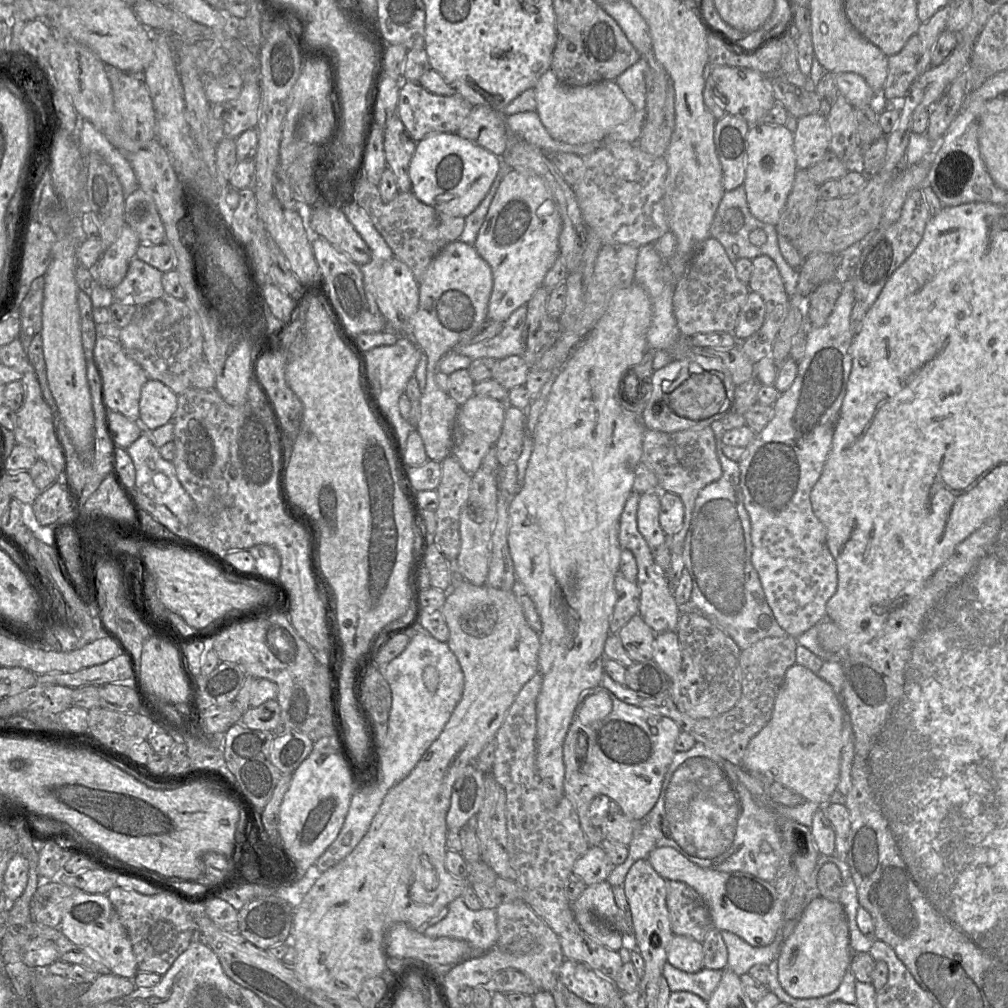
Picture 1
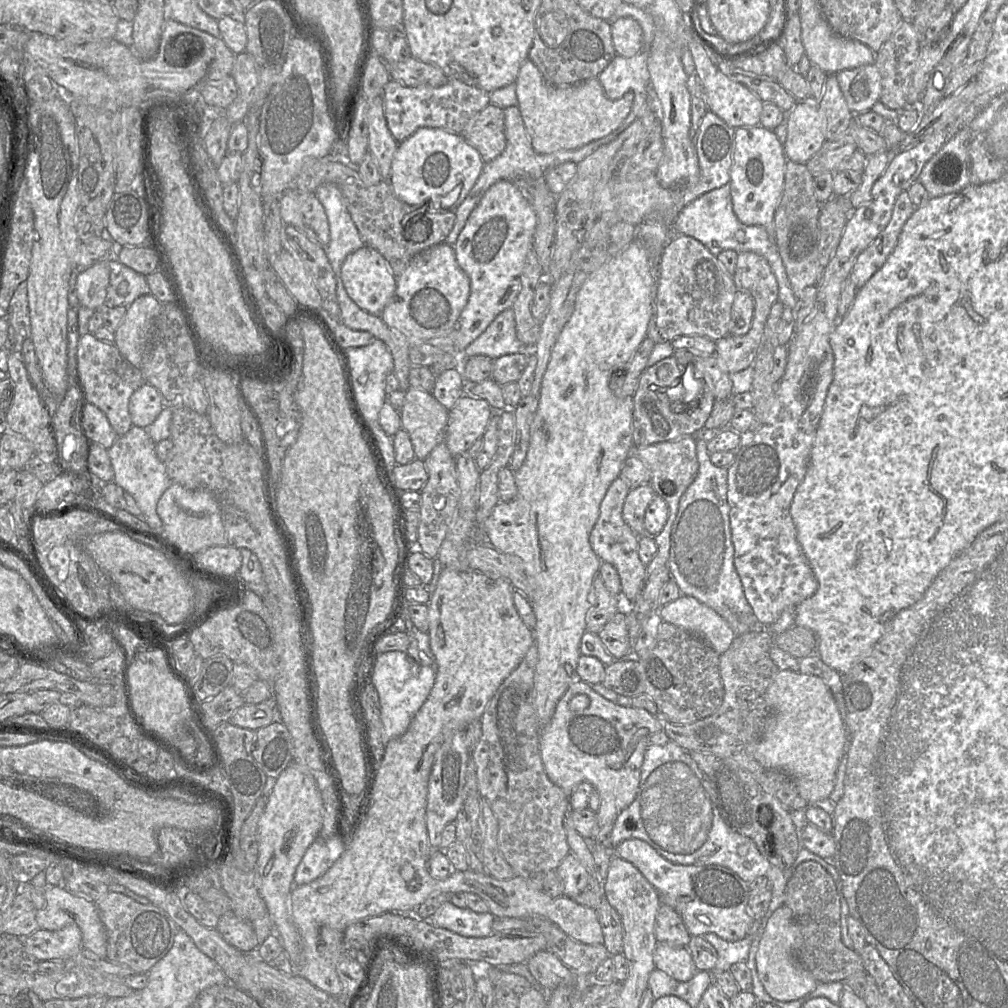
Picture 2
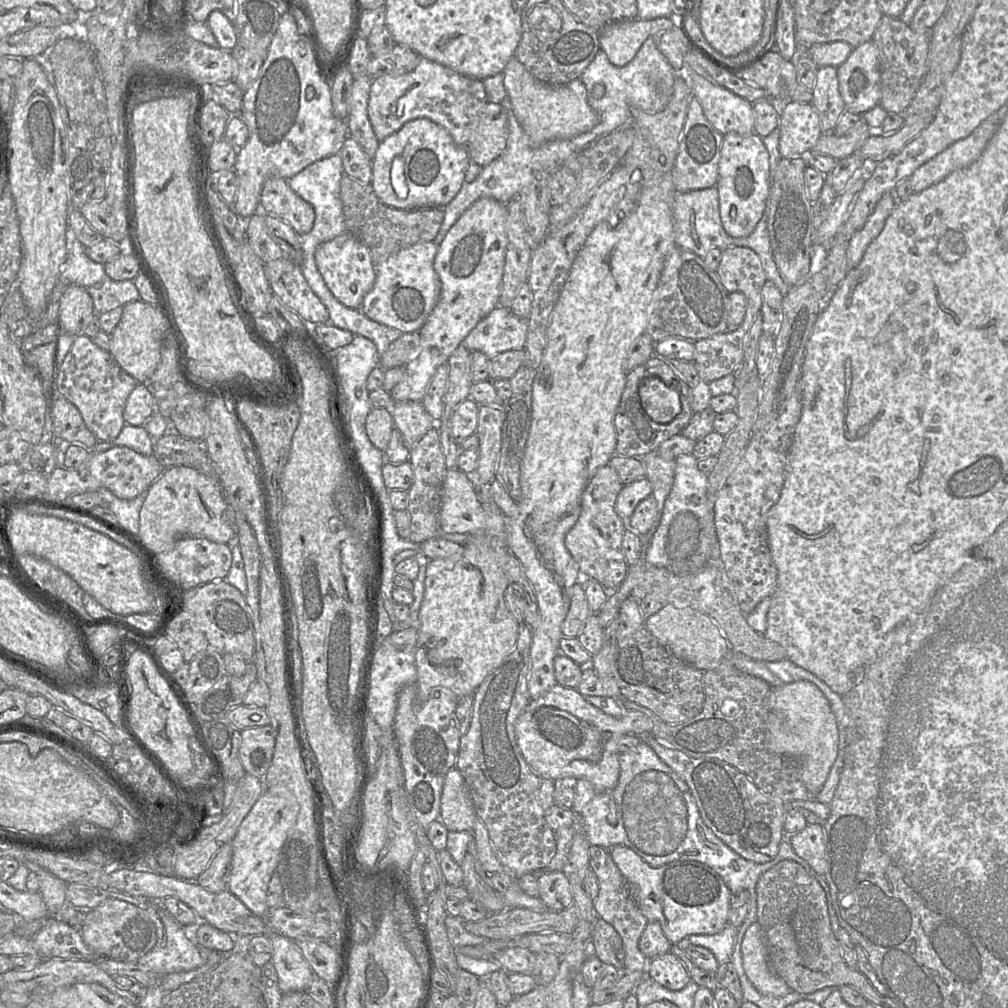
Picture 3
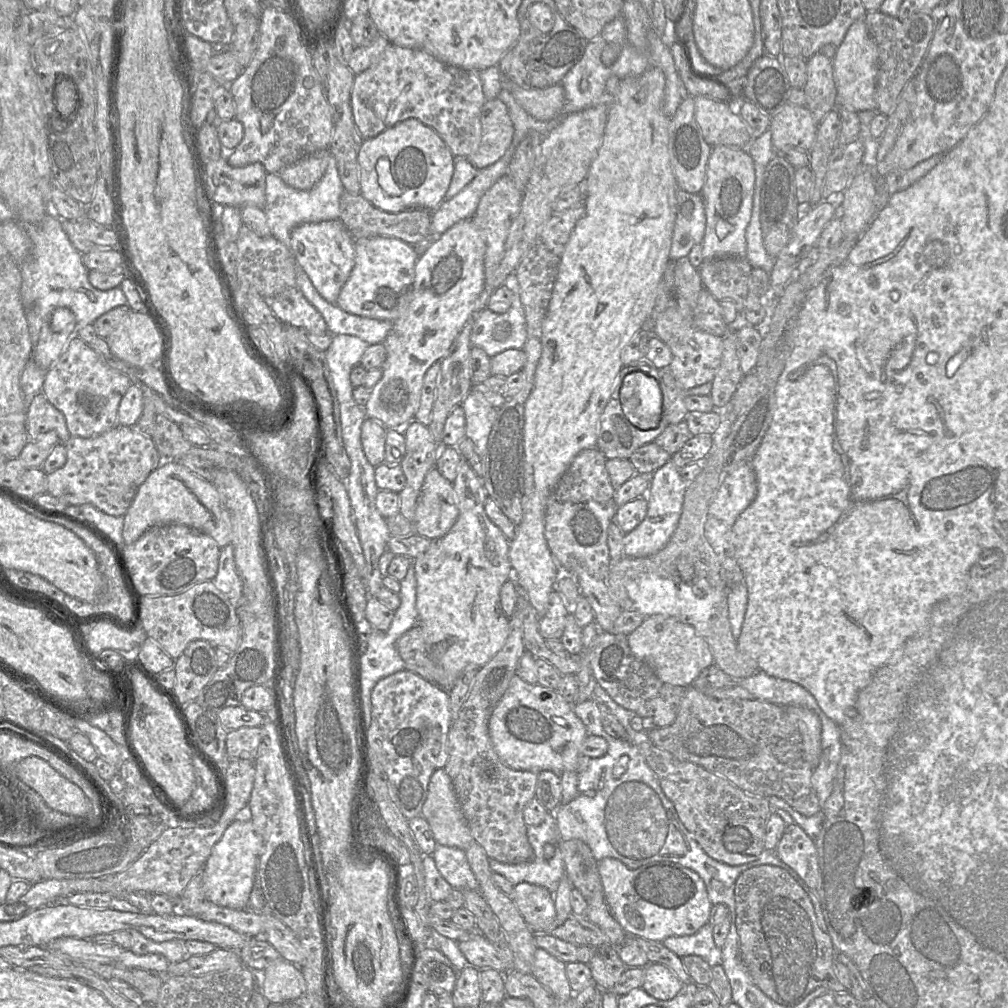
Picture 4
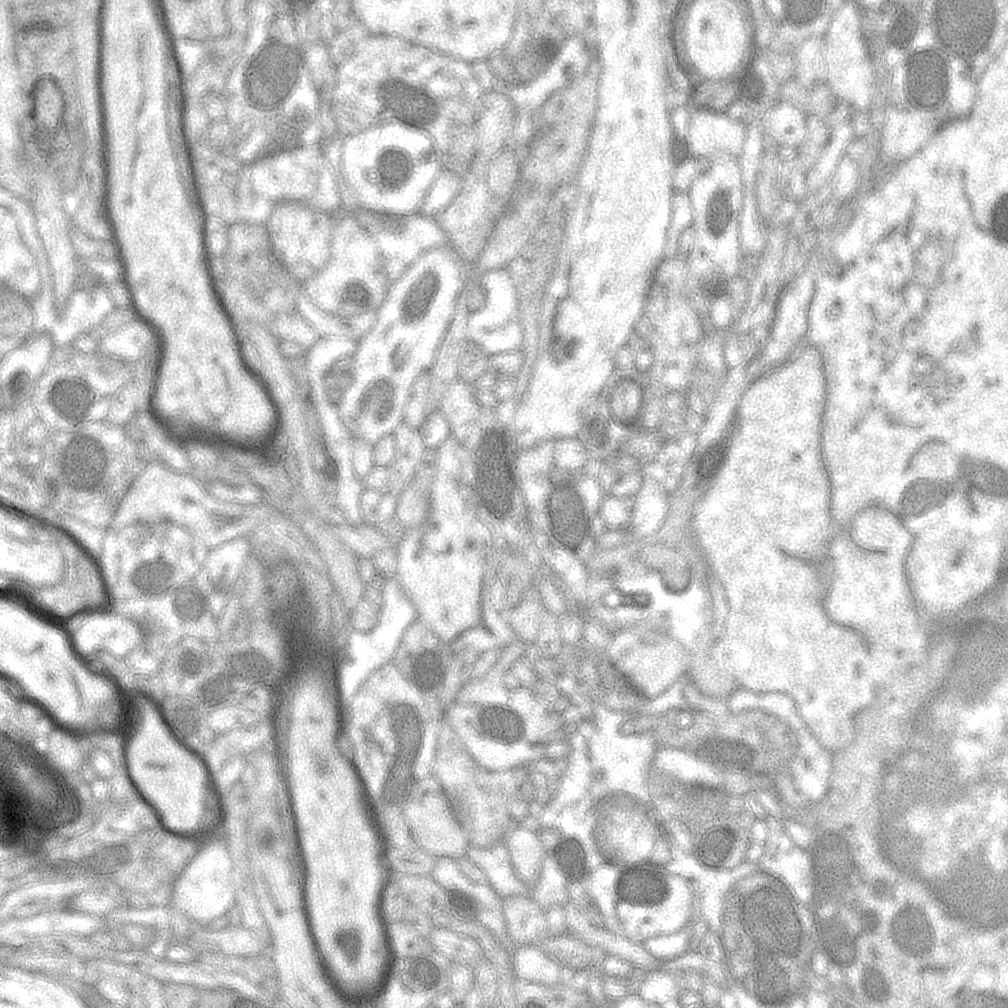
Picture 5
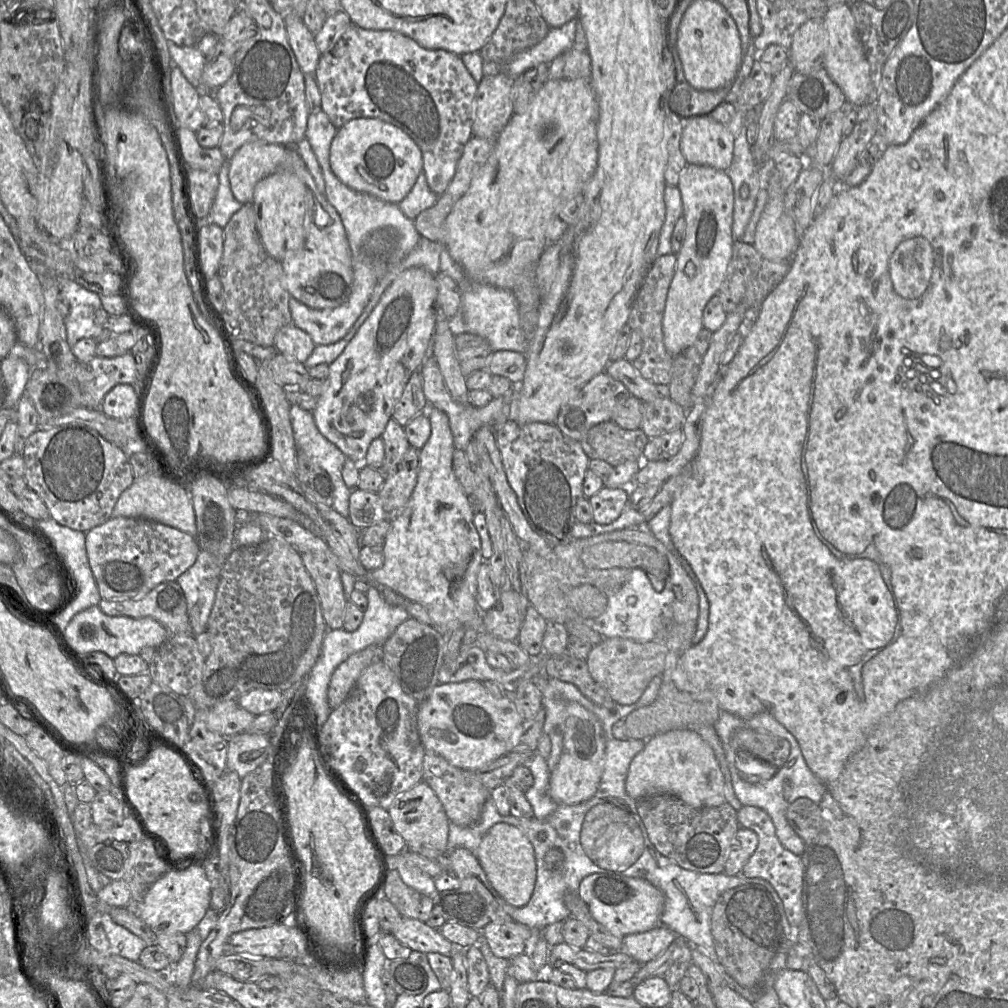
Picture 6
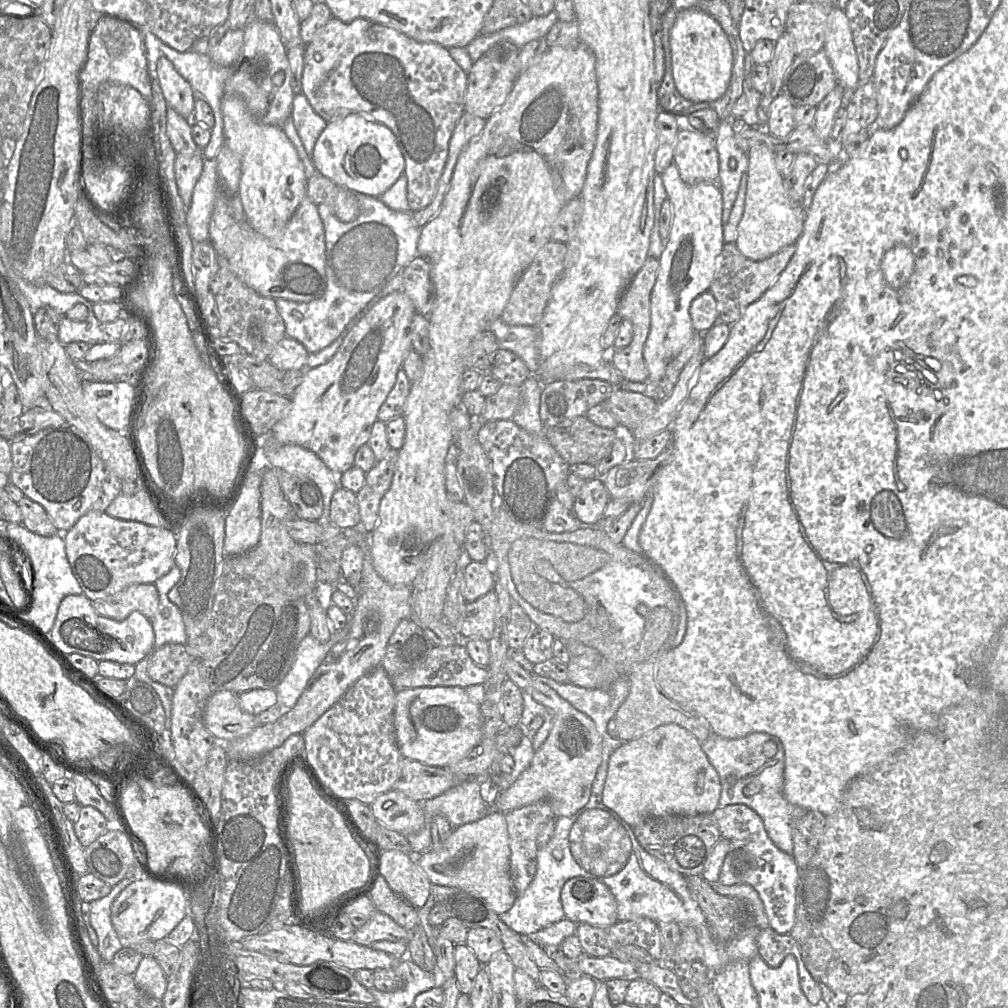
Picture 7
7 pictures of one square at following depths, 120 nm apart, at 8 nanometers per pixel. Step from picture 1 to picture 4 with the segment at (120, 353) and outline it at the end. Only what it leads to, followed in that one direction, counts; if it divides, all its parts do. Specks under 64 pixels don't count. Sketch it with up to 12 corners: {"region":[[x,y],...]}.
{"region":[[76,336],[41,393],[72,436],[120,425],[131,384]]}

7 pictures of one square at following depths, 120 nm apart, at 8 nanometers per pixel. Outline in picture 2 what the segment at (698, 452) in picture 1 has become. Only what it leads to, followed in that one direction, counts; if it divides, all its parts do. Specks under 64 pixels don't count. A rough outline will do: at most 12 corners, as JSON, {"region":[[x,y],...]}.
{"region":[[694,436],[638,447],[668,505],[646,576],[667,563],[679,502],[697,476]]}

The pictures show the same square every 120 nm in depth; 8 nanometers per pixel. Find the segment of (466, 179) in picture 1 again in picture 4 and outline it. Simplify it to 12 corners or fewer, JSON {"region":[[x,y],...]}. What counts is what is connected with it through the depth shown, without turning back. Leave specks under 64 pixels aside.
{"region":[[410,118],[358,147],[360,194],[432,212],[455,157]]}

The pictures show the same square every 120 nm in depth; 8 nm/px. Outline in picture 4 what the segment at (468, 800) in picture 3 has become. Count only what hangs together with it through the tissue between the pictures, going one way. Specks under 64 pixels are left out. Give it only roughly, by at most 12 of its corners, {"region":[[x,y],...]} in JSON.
{"region":[[431,776],[422,817],[438,845],[474,841],[451,778]]}

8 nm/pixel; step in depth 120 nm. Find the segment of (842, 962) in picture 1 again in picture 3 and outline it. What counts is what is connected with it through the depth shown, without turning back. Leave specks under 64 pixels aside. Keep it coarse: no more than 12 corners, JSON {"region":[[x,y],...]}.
{"region":[[757,922],[744,934],[746,976],[762,994],[792,992],[770,972],[766,938]]}

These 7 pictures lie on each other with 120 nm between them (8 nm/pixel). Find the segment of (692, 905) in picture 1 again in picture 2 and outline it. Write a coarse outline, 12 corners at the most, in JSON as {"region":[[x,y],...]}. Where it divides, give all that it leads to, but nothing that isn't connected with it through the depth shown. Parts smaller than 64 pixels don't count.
{"region":[[658,909],[658,943],[686,947],[692,938],[680,915]]}

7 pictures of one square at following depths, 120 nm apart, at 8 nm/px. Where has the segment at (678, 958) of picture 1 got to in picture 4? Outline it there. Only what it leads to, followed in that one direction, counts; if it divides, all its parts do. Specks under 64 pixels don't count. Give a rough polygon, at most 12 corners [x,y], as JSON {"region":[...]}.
{"region":[[667,966],[645,967],[641,987],[656,999],[679,994],[683,982]]}

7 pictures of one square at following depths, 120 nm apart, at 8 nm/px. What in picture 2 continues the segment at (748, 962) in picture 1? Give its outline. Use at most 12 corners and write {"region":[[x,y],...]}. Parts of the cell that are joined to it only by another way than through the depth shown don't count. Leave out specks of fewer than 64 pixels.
{"region":[[761,918],[749,934],[729,941],[708,933],[703,937],[717,951],[712,973],[723,973],[737,962],[745,962]]}

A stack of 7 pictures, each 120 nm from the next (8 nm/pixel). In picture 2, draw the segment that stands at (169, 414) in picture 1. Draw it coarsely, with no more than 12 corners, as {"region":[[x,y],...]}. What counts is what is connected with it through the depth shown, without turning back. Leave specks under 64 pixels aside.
{"region":[[143,383],[129,400],[134,426],[152,424],[164,408],[161,393]]}

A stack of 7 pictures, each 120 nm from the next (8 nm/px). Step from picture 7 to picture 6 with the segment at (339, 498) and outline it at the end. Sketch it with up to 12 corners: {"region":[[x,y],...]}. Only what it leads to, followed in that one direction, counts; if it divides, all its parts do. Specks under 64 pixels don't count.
{"region":[[355,488],[348,519],[359,530],[387,519],[378,493]]}

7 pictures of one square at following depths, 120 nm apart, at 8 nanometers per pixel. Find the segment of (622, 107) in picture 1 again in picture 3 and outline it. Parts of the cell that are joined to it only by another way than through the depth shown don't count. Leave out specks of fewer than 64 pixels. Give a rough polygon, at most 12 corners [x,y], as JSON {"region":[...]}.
{"region":[[514,57],[502,74],[534,145],[598,125],[580,79],[543,83]]}

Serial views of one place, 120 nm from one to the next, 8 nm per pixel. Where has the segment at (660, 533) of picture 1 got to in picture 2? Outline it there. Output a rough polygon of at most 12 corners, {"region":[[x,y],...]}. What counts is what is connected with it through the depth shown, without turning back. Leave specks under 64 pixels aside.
{"region":[[651,484],[631,489],[623,519],[638,535],[647,535],[645,512],[655,495]]}

